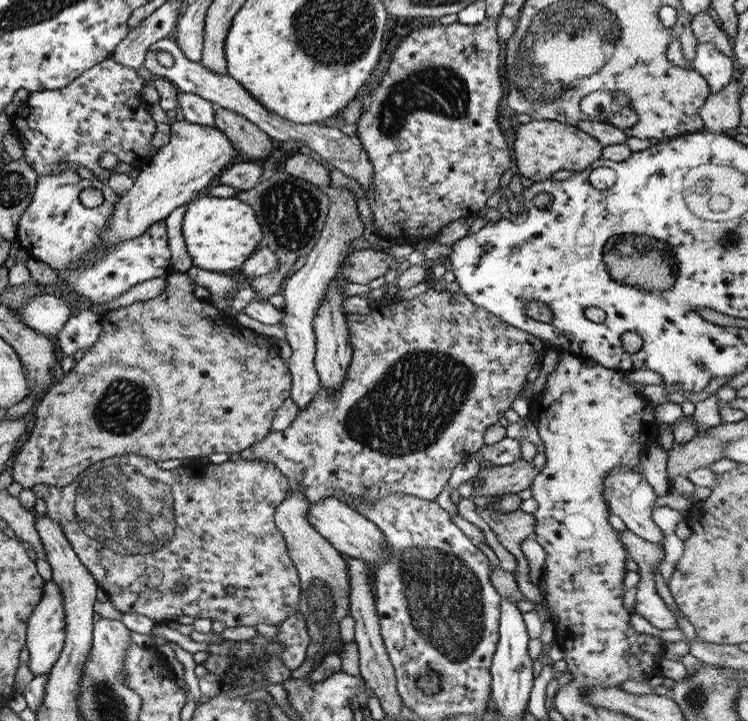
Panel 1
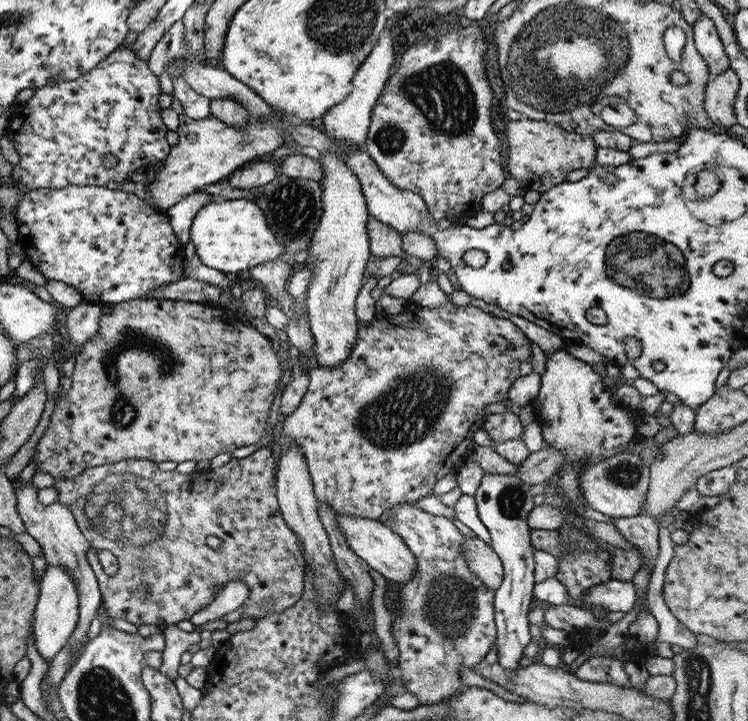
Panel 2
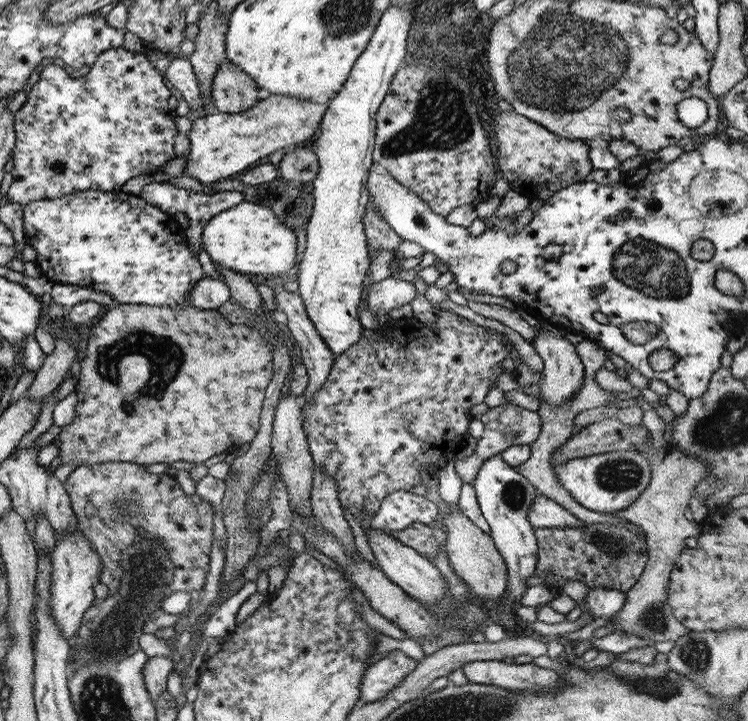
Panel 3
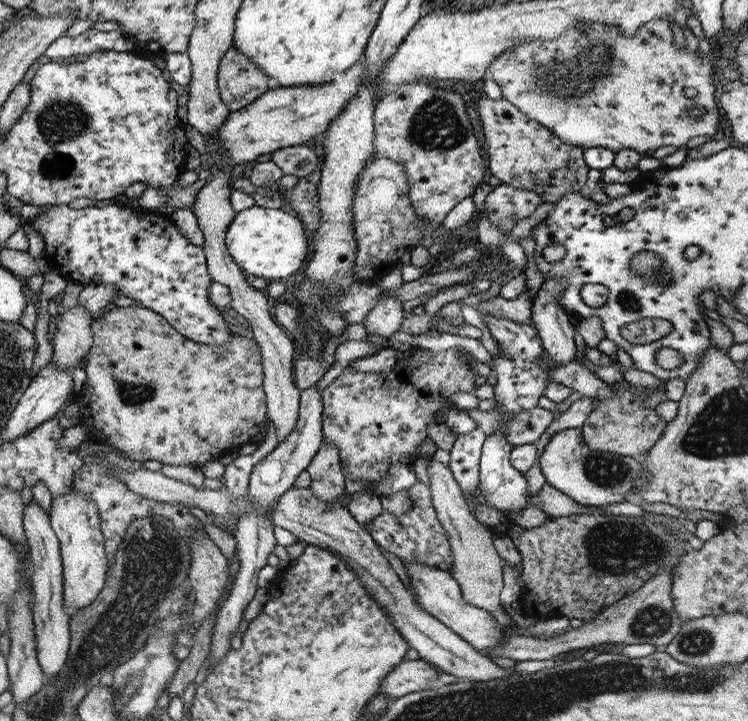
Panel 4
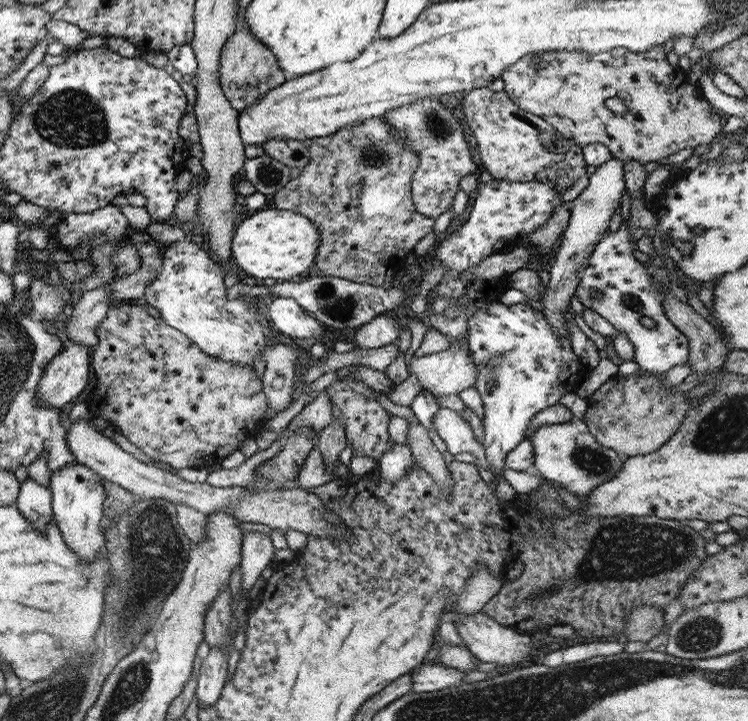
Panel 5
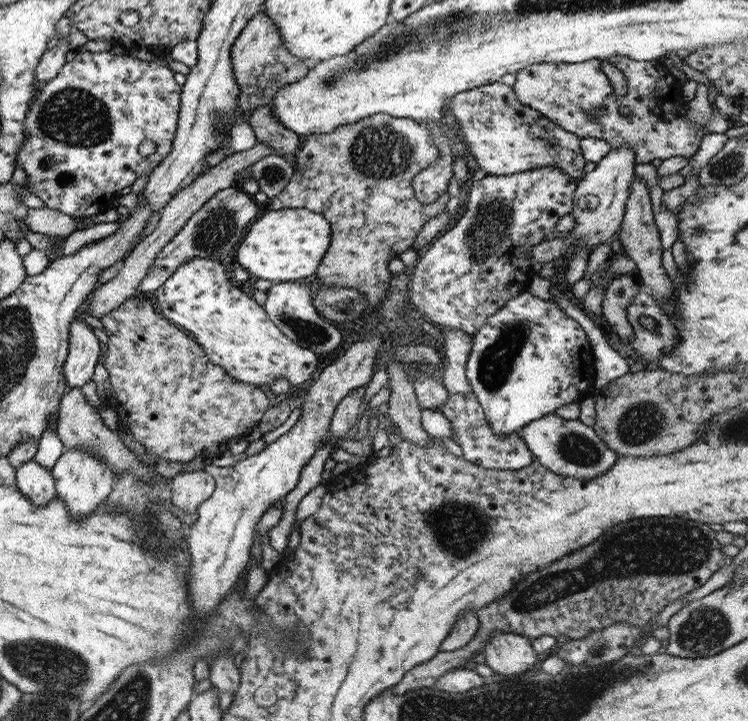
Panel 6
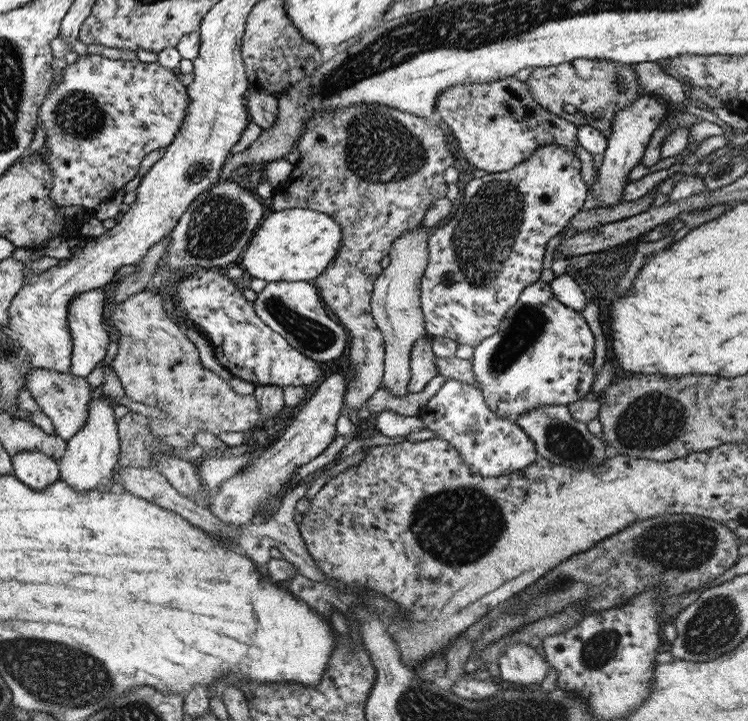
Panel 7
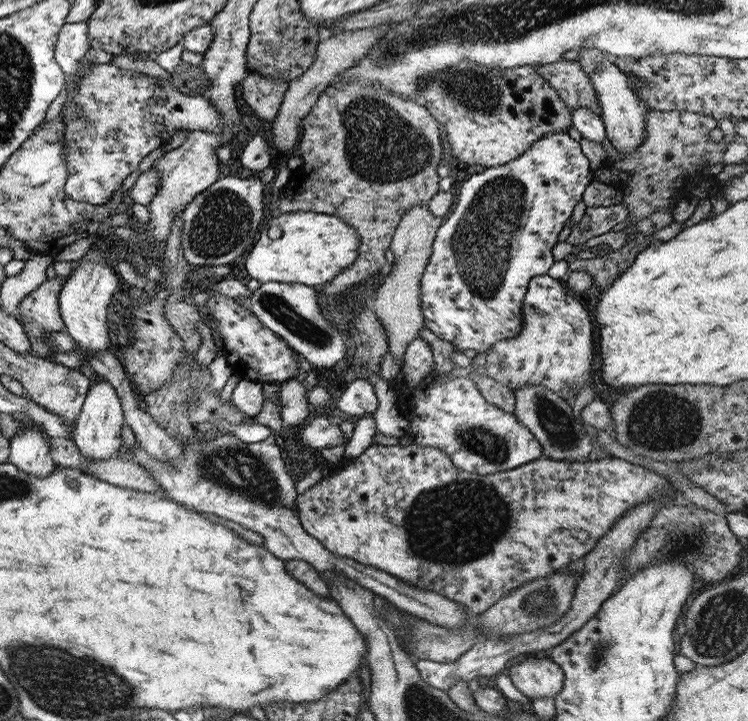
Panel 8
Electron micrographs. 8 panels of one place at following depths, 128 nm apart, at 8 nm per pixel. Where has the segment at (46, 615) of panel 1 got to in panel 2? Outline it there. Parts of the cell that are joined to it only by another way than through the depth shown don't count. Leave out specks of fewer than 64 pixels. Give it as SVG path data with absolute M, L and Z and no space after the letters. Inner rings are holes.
M47 567L38 580L39 595L32 614L32 641L41 660L49 663L68 643L78 618L78 597L72 579L60 567Z

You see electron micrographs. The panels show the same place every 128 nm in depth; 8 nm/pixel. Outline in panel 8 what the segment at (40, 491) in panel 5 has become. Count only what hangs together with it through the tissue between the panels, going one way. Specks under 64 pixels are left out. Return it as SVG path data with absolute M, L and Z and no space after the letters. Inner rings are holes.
M26 426L9 438L8 462L35 478L49 476L55 468L49 456L49 444L42 431Z

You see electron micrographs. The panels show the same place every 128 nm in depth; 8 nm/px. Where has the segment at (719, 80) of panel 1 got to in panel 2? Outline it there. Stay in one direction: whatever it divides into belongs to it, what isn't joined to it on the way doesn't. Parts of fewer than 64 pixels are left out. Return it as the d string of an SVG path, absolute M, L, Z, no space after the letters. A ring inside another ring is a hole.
M703 12L699 14L699 20L692 24L692 37L695 50L705 60L711 77L718 76L723 70L727 70L728 58L719 40L719 34Z

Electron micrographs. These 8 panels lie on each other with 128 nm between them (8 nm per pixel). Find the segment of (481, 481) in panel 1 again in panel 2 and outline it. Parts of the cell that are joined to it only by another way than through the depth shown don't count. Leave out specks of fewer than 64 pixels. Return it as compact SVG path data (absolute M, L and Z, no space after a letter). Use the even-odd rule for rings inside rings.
M543 444L541 449L530 452L521 463L517 465L517 476L523 484L533 486L539 482L545 482L555 472L559 465L563 463L563 454L547 444Z

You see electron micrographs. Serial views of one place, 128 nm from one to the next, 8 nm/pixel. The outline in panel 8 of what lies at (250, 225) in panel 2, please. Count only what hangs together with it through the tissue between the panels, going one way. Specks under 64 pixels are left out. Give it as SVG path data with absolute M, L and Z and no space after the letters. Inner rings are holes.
M285 212L271 218L258 231L257 241L246 253L243 268L259 283L282 282L317 286L329 281L355 261L359 236L335 216L317 212Z

